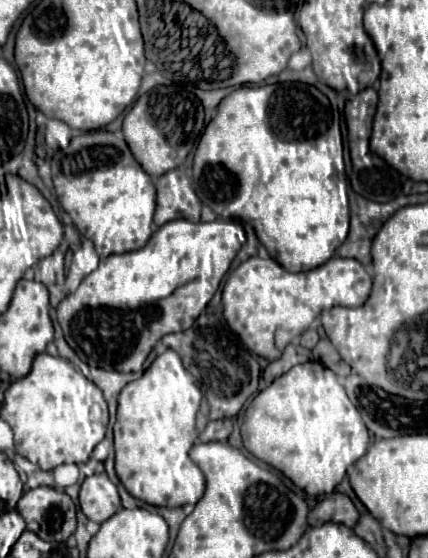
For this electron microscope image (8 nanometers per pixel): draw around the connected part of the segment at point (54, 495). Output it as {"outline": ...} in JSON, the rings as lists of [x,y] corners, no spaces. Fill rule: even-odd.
{"outline":[[[48,486],[28,490],[18,500],[26,528],[48,542],[66,542],[76,532],[76,506],[66,492]]]}

